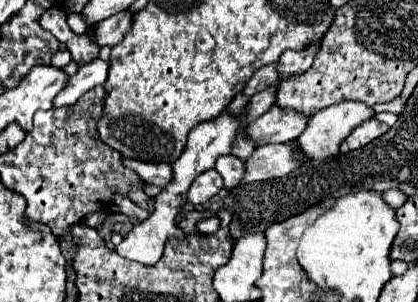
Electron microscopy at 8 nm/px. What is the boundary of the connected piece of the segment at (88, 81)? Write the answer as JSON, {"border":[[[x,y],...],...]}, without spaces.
{"border":[[[96,58],[96,60],[80,66],[78,72],[66,84],[66,90],[62,90],[62,94],[58,94],[58,98],[54,100],[54,108],[70,106],[70,104],[78,102],[78,98],[82,94],[86,94],[88,90],[92,90],[98,84],[104,84],[106,78],[108,78],[108,62],[102,58]]]}

